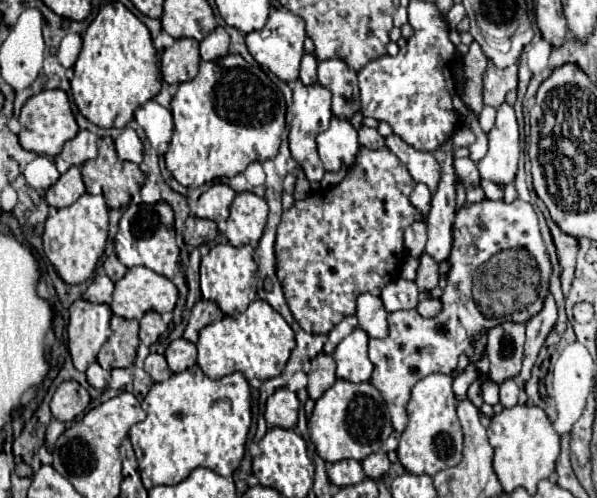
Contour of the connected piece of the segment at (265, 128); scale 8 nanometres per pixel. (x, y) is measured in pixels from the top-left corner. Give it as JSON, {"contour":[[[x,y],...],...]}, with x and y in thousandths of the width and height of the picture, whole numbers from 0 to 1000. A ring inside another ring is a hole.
{"contour":[[[400,108],[337,124],[333,149],[300,169],[286,201],[286,225],[293,257],[276,325],[290,357],[313,378],[390,357],[420,325],[461,317],[477,261],[474,185],[437,133],[414,129]]]}

